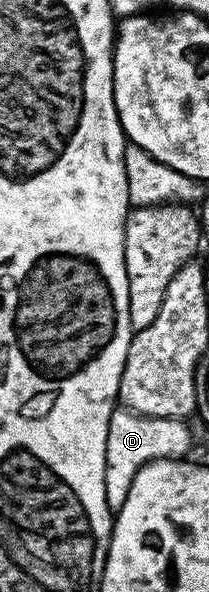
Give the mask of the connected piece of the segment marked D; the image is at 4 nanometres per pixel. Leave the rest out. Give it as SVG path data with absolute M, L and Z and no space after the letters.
M125 408L112 412L107 426L106 442L106 500L113 512L122 508L130 485L142 465L152 460L183 459L192 446L192 434L179 417L140 416Z

